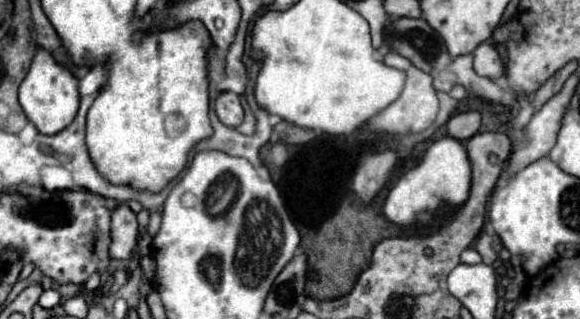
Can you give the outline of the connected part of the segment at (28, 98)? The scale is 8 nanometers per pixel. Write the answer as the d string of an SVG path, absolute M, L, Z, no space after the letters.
M38 49L38 53L32 59L28 75L20 83L18 97L26 117L38 127L38 131L46 135L54 135L66 129L78 111L78 103L80 103L78 79L70 73L68 67L56 63L56 59L46 49Z

